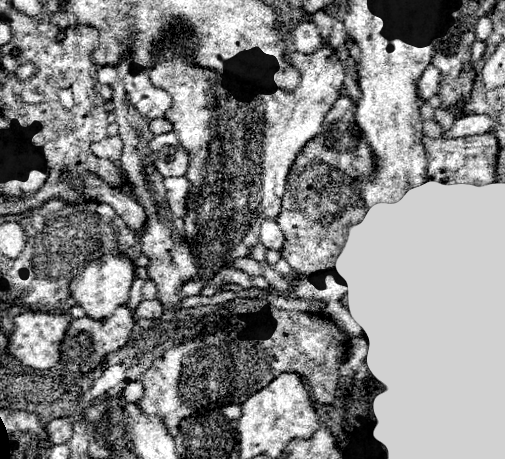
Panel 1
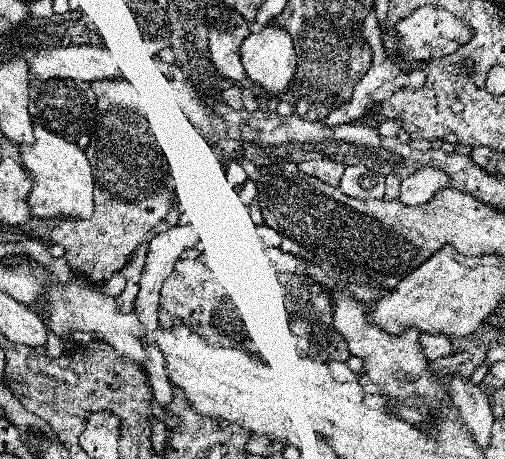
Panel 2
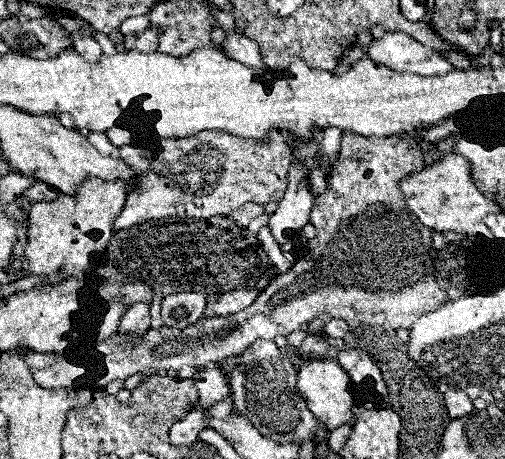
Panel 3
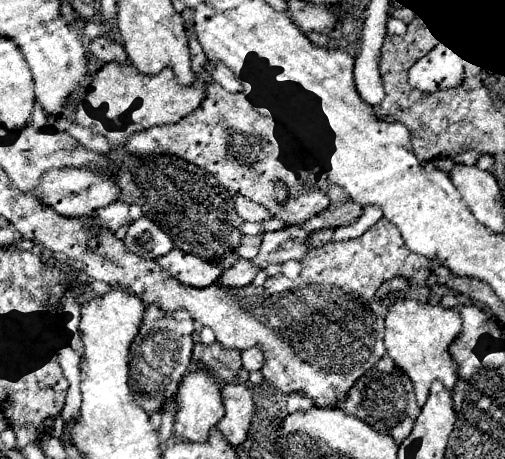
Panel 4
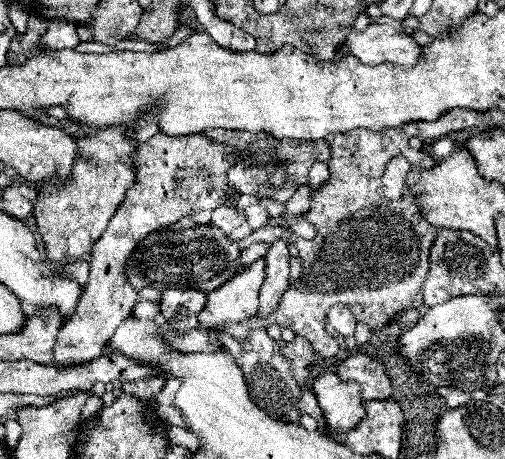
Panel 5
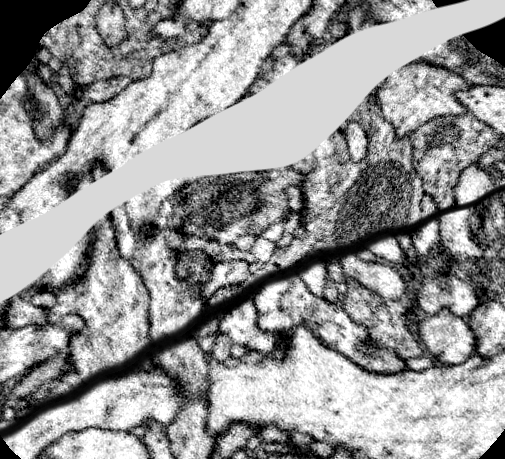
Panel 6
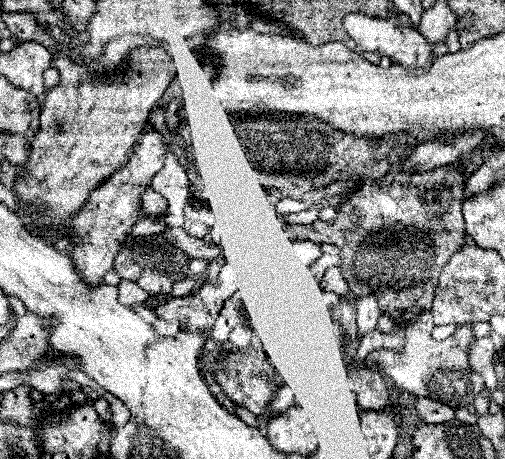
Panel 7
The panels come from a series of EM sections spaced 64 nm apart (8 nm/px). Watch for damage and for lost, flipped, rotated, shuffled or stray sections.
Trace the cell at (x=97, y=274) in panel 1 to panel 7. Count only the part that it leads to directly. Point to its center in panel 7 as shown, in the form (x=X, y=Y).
(x=296, y=433)

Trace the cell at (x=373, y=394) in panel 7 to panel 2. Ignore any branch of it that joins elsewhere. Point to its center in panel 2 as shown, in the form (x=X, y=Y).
(x=227, y=28)

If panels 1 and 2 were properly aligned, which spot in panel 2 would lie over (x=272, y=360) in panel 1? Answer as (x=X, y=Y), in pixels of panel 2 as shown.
(x=109, y=202)

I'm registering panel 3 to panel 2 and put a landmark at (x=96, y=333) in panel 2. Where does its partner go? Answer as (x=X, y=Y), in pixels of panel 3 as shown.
(x=331, y=82)

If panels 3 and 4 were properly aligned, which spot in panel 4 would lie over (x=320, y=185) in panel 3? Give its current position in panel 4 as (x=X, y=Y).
(x=332, y=242)

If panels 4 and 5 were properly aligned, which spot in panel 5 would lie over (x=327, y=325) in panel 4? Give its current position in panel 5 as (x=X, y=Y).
(x=372, y=247)

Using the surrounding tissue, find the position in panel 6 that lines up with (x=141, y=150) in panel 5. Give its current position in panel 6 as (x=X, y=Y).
(x=134, y=273)

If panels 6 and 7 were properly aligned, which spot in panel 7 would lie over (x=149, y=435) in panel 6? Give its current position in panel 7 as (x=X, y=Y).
(x=9, y=303)

